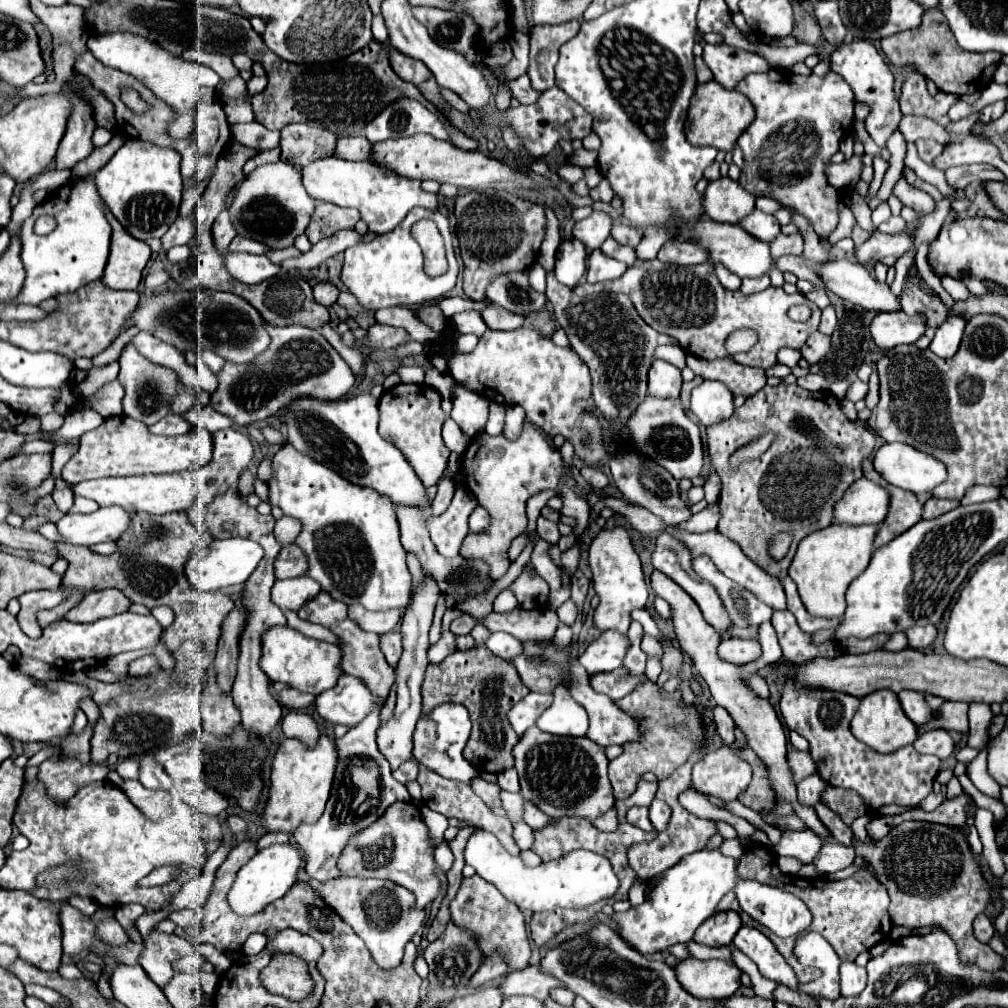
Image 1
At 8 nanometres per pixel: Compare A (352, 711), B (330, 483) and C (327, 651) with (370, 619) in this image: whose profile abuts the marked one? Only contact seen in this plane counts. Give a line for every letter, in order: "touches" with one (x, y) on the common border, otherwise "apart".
A: apart
B: touches (374, 610)
C: apart

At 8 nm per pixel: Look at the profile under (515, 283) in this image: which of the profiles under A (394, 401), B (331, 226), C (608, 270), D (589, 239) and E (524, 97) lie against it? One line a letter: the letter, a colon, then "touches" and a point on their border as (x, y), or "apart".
A: apart
B: apart
C: apart
D: apart
E: apart

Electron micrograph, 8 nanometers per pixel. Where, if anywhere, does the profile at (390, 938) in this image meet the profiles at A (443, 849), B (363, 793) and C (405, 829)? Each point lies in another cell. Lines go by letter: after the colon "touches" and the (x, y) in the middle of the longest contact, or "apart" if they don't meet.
A: apart
B: touches (325, 880)
C: touches (389, 881)

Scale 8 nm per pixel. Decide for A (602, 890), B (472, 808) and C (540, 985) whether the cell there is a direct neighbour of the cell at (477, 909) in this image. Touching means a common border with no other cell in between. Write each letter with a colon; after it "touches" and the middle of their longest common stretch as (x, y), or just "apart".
A: touches (501, 892)
B: apart
C: touches (520, 969)

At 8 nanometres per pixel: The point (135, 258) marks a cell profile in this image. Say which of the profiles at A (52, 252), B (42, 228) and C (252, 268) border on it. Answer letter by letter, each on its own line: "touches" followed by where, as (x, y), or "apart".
A: touches (110, 242)
B: apart
C: apart

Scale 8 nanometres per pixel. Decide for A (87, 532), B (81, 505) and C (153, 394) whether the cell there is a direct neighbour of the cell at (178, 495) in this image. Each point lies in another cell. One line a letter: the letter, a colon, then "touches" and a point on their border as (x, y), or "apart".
A: touches (118, 506)
B: touches (88, 498)
C: apart

